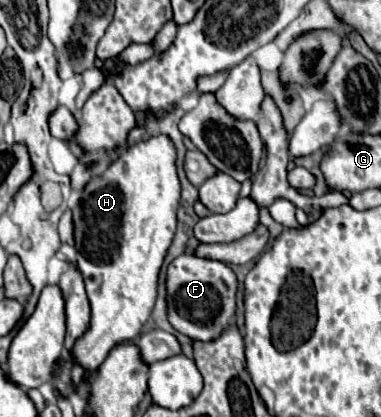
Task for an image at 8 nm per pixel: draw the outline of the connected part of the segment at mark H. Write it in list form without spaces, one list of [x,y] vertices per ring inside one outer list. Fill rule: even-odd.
[[[161,135],[161,137],[151,137],[149,141],[141,141],[137,143],[135,147],[129,147],[125,153],[121,153],[121,157],[117,161],[113,161],[103,173],[99,173],[97,177],[93,177],[89,181],[89,185],[85,187],[83,191],[83,197],[81,197],[81,207],[83,207],[83,221],[85,221],[85,227],[81,227],[79,231],[75,231],[75,245],[79,247],[77,251],[77,267],[81,269],[83,273],[83,279],[85,279],[85,287],[87,287],[87,295],[89,295],[89,303],[91,303],[91,321],[89,321],[89,327],[87,331],[75,341],[73,349],[69,351],[69,361],[71,363],[77,363],[85,369],[85,381],[89,381],[89,377],[99,369],[99,365],[105,361],[107,353],[117,347],[119,343],[127,343],[127,341],[133,341],[135,337],[139,337],[143,325],[149,321],[151,317],[151,311],[153,311],[153,305],[155,305],[155,297],[157,297],[157,279],[159,279],[159,269],[163,265],[163,259],[165,259],[165,253],[173,241],[173,235],[175,235],[175,227],[177,227],[177,207],[179,207],[179,197],[181,197],[181,185],[179,185],[179,179],[177,179],[177,169],[175,169],[175,147],[171,143],[171,139],[167,135]]]

